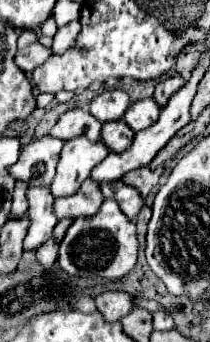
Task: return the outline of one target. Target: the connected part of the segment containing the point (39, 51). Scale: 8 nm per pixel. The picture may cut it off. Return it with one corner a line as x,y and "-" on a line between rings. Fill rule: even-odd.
22,31
18,37
18,53
16,63
24,69
24,73
32,73
38,65
42,65
48,57
52,57
52,49
44,47
38,41
38,35
32,31

